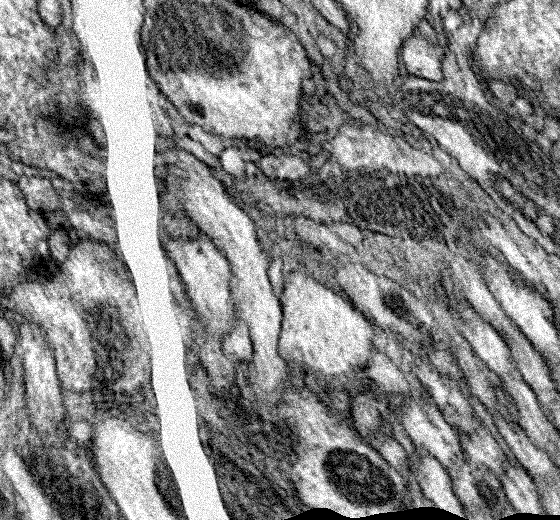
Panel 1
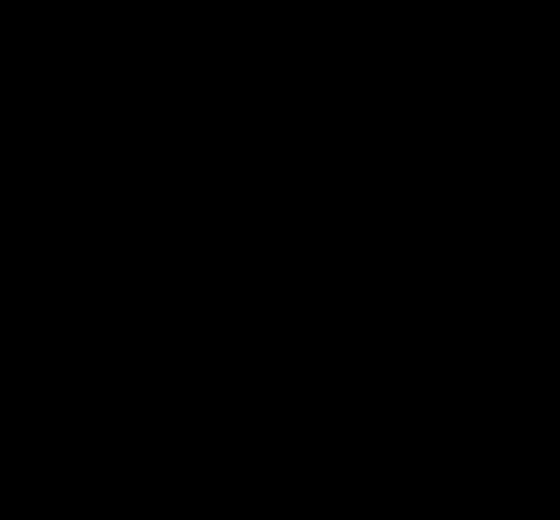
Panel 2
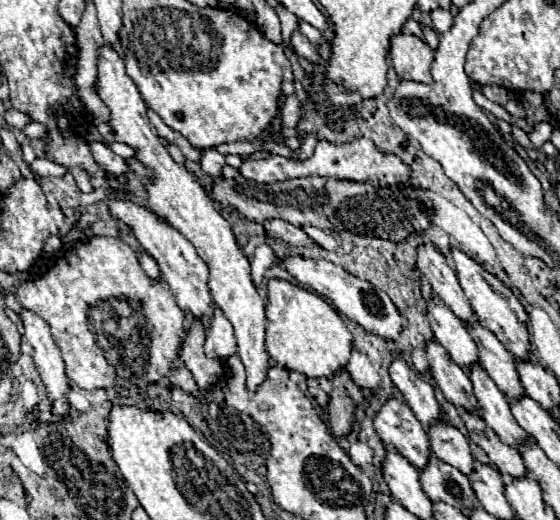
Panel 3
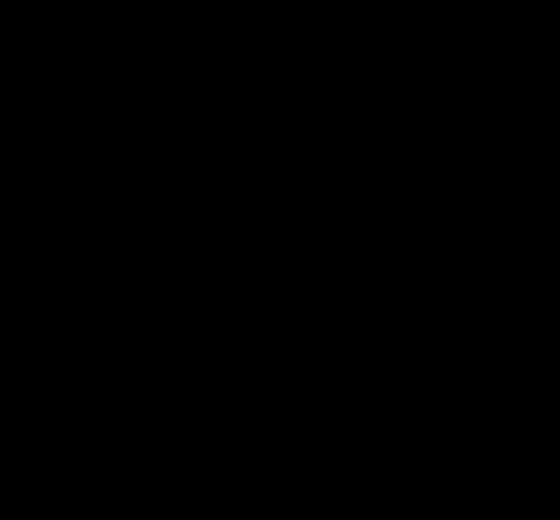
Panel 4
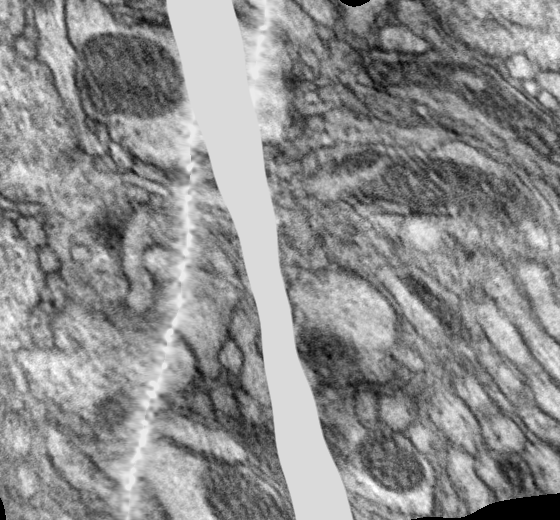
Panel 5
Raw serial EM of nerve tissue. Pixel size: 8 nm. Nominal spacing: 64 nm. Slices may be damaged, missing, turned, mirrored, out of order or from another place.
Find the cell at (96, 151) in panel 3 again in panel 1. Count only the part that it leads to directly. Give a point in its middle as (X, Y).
(100, 167)

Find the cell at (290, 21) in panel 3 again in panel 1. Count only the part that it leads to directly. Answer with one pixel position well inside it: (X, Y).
(304, 36)

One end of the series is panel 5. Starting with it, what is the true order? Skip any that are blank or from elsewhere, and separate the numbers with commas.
5, 1, 3

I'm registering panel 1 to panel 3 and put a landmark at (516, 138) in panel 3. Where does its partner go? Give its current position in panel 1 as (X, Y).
(528, 135)

